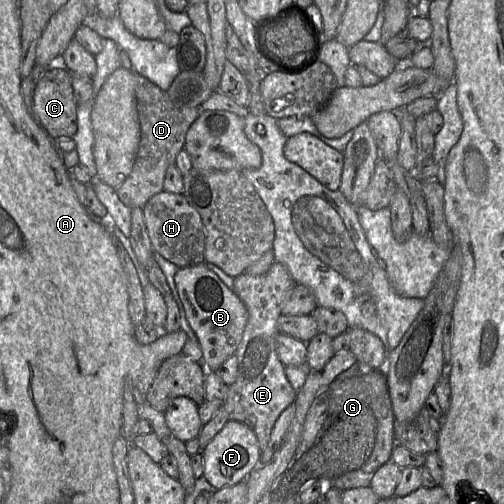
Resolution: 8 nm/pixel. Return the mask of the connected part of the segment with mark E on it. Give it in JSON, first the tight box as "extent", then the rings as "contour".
{"extent":[222,261,297,451],"contour":[[[276,261],[263,275],[242,273],[234,278],[232,290],[246,307],[248,320],[235,353],[237,378],[229,385],[222,407],[227,412],[229,420],[242,422],[254,431],[260,451],[266,448],[279,415],[294,403],[297,394],[288,381],[285,365],[281,363],[276,352],[278,319],[281,316],[282,303],[294,285],[287,269]]]}

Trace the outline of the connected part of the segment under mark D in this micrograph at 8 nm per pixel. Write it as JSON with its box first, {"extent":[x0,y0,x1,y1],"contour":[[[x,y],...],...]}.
{"extent":[116,74,202,209],"contour":[[[136,74],[136,101],[141,127],[140,144],[132,172],[116,189],[121,202],[130,209],[143,208],[149,199],[163,191],[166,171],[175,164],[184,148],[188,129],[202,112],[200,106],[175,105],[167,91],[140,74]]]}

